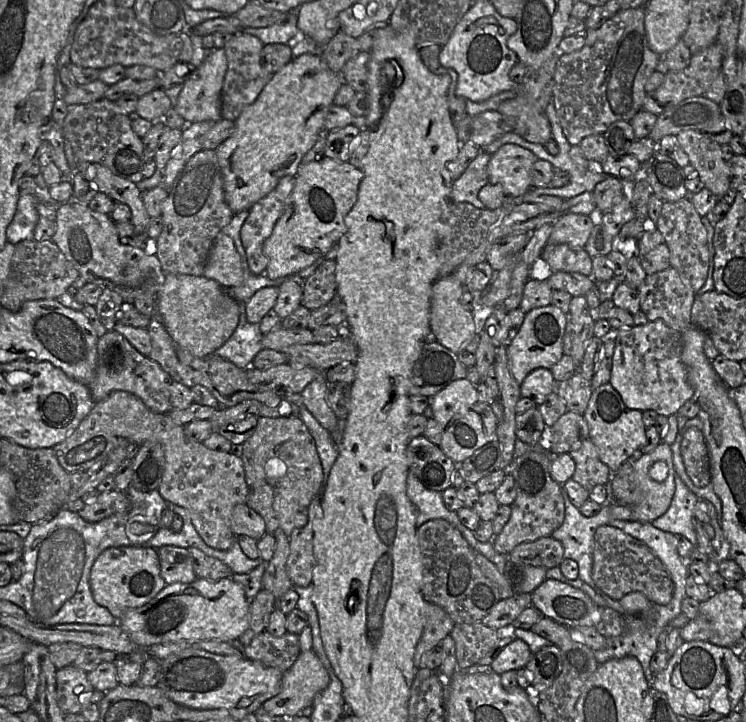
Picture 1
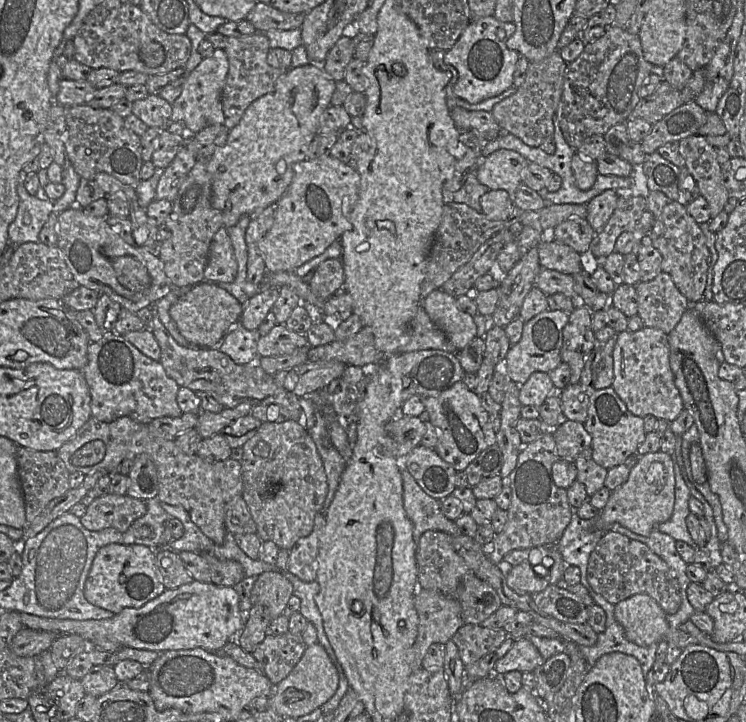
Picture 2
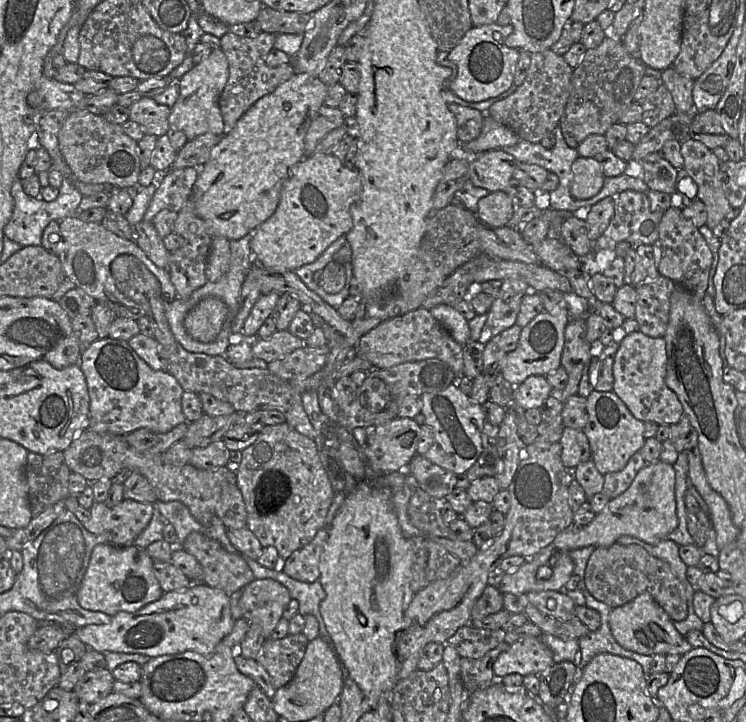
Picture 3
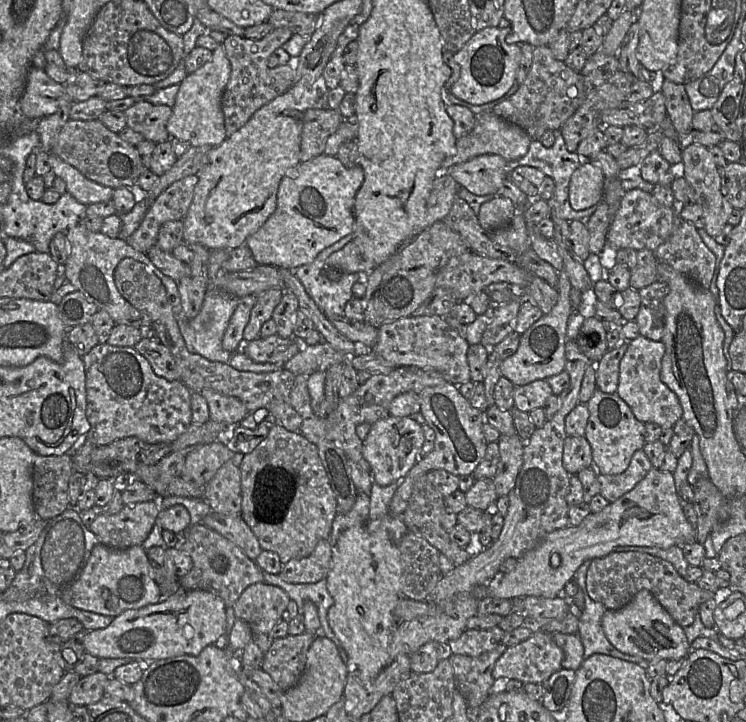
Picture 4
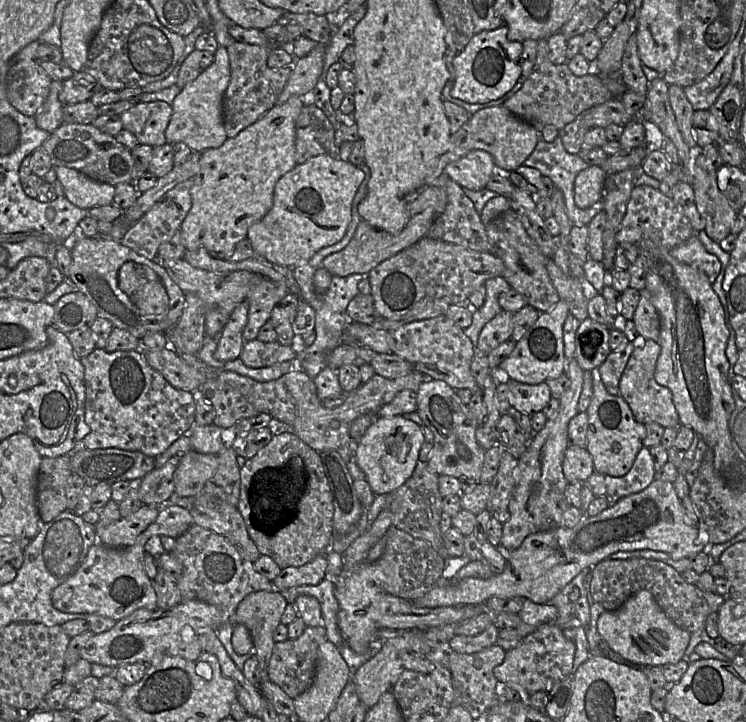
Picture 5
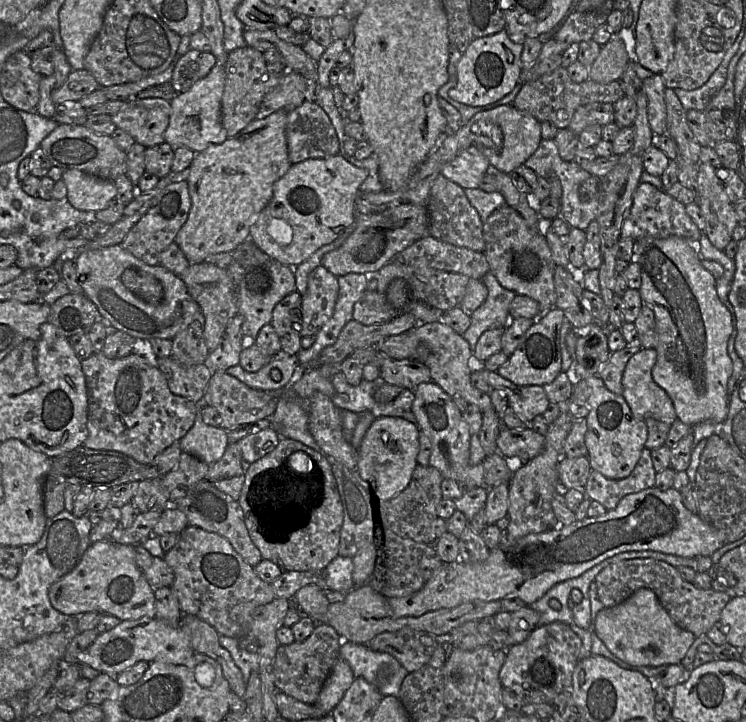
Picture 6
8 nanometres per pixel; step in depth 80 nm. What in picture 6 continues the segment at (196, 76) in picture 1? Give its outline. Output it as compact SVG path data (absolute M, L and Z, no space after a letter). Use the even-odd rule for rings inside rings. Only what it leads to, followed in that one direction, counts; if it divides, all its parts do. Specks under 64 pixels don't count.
M224 53L216 59L216 64L206 77L197 81L188 91L177 94L171 101L170 121L164 133L164 139L174 151L179 147L187 147L195 153L200 153L209 145L222 144L228 138L222 125L221 113L227 58L228 53Z

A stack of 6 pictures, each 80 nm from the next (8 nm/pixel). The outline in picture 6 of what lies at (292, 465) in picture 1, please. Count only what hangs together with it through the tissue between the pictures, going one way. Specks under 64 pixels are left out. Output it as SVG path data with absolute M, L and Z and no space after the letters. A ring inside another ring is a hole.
M281 437L273 451L249 464L244 475L237 501L242 508L249 537L262 559L273 562L282 572L322 572L338 556L339 533L343 522L342 505L327 456L299 441ZM295 451L306 453L313 463L308 463L304 469L291 468L285 459Z

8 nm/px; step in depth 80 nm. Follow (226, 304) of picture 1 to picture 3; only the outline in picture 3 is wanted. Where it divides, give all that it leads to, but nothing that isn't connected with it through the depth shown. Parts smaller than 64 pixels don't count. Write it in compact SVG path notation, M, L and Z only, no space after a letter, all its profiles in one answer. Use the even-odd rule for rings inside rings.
M217 297L201 300L185 317L187 333L202 343L214 341L219 335L228 315L228 307Z

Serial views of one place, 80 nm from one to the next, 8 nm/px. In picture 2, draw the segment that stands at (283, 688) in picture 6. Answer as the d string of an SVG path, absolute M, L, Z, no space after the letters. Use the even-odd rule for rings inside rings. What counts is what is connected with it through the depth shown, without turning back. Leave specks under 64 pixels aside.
M267 634L252 655L270 682L277 686L300 661L306 647L301 634Z

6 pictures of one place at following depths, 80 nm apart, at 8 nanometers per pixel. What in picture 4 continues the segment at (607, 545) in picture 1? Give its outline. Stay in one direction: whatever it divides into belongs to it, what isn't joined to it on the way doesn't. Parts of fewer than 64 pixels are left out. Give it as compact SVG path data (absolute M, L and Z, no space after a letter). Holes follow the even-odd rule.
M612 551L604 557L592 559L586 575L586 588L591 599L603 604L607 610L618 610L623 608L639 591L646 589L682 628L690 626L694 622L695 616L699 614L699 607L702 603L721 596L699 588L697 583L687 582L668 561L635 551Z

